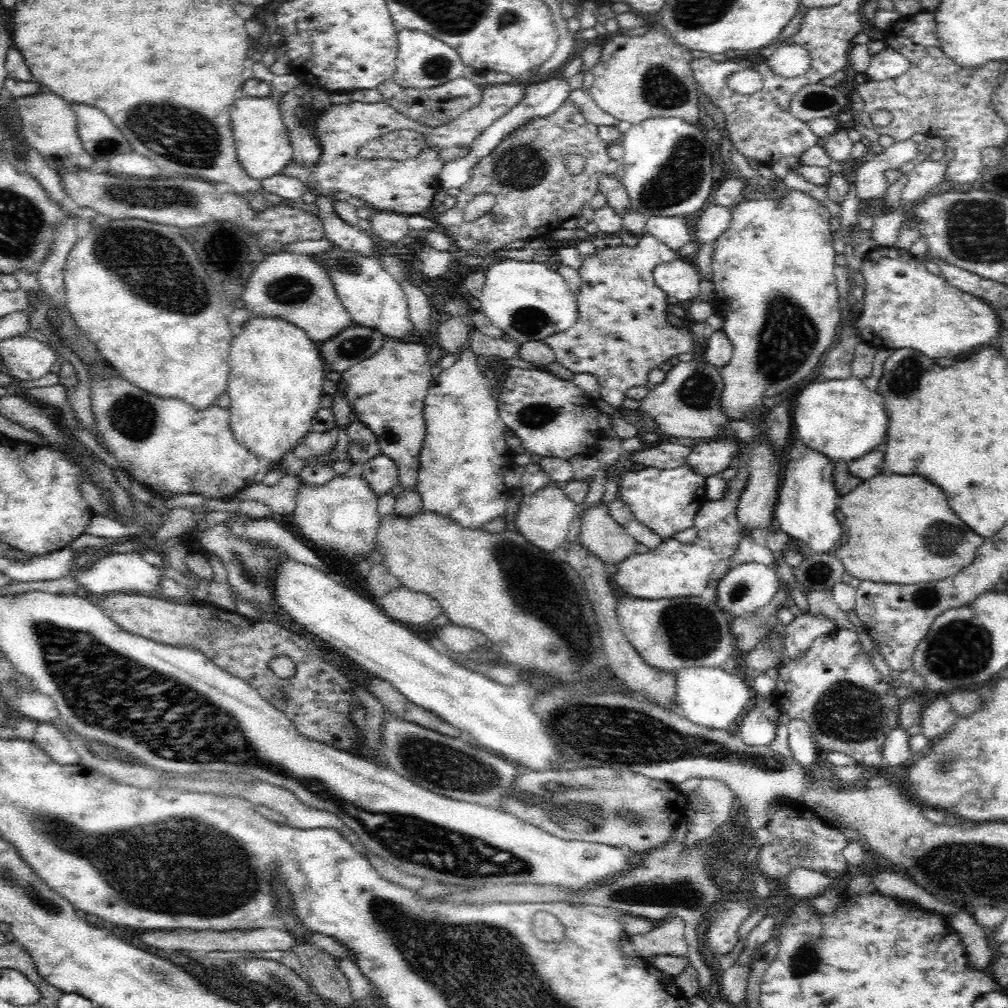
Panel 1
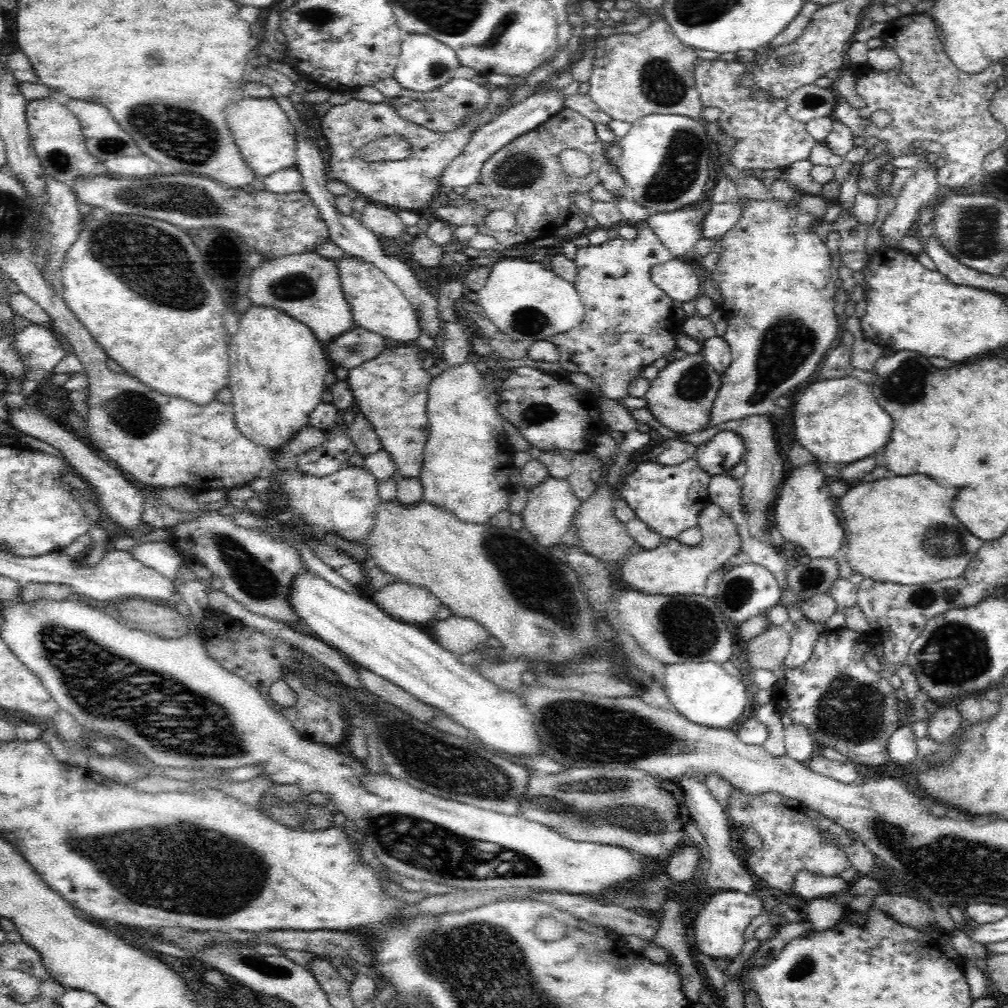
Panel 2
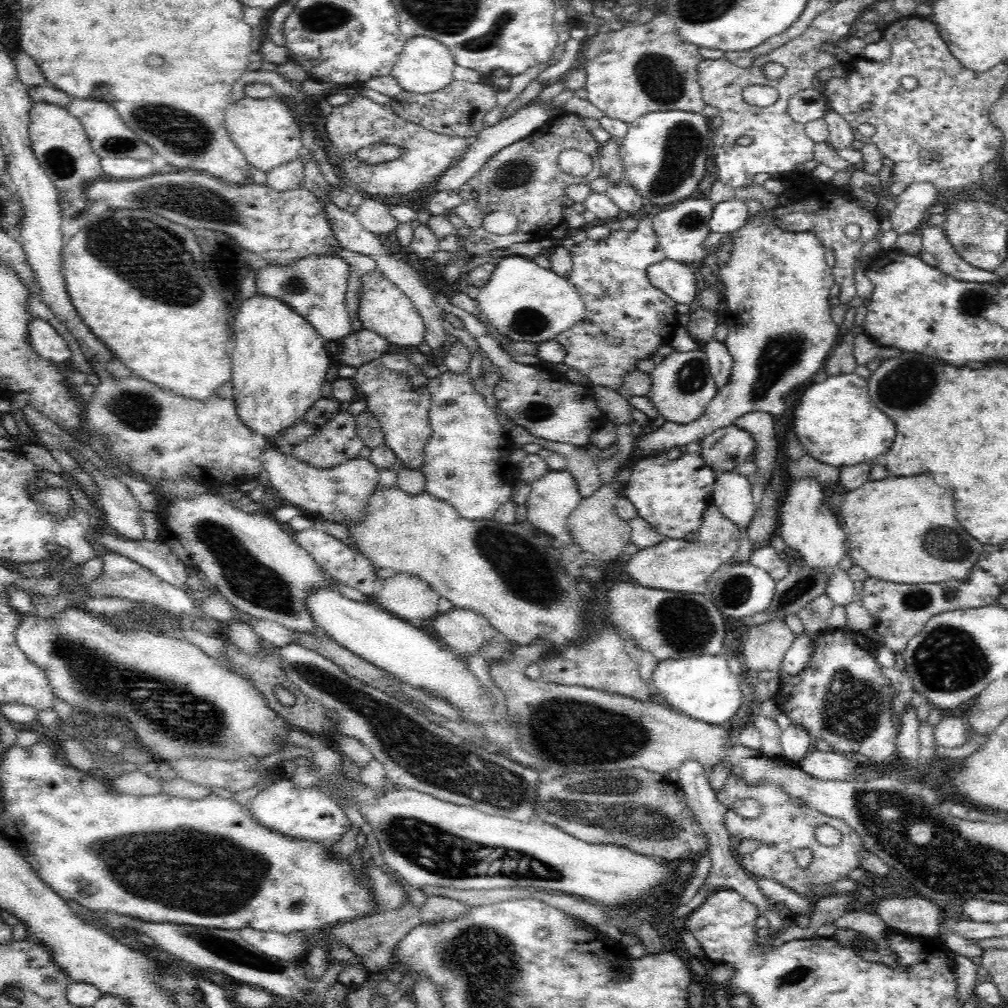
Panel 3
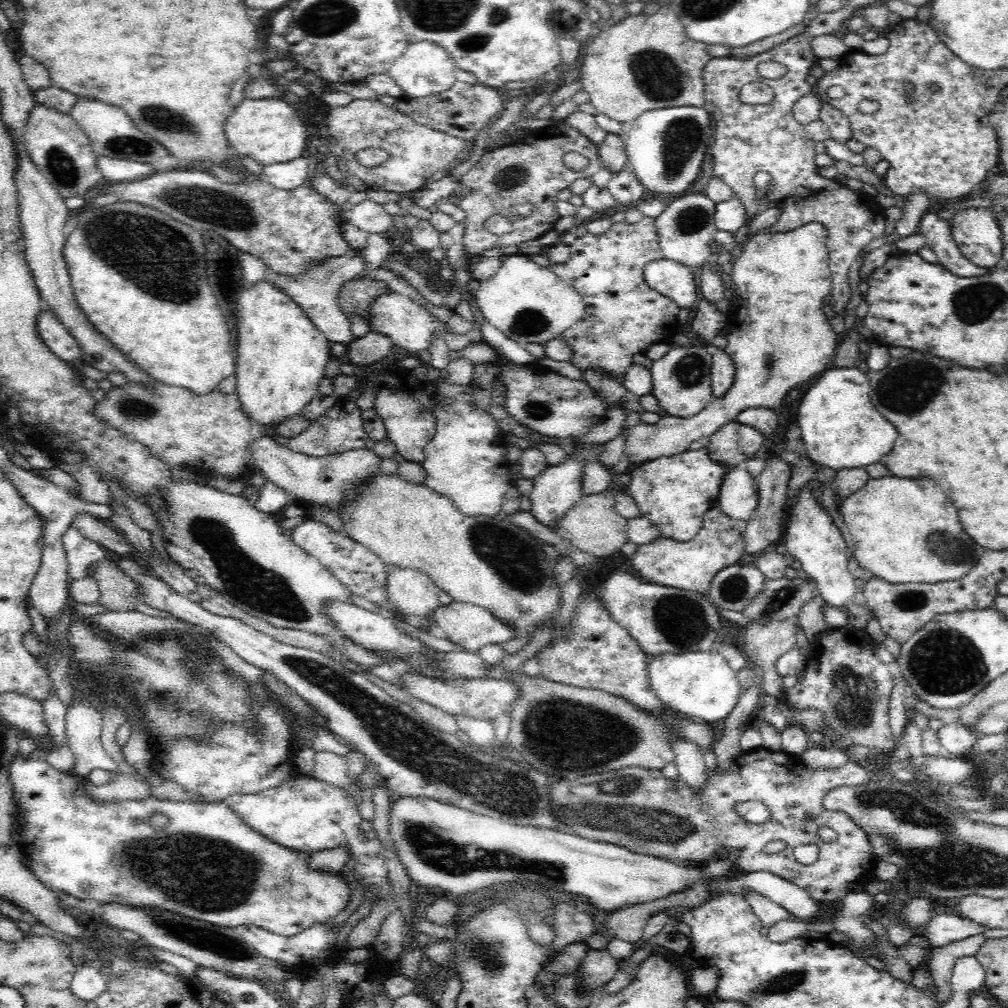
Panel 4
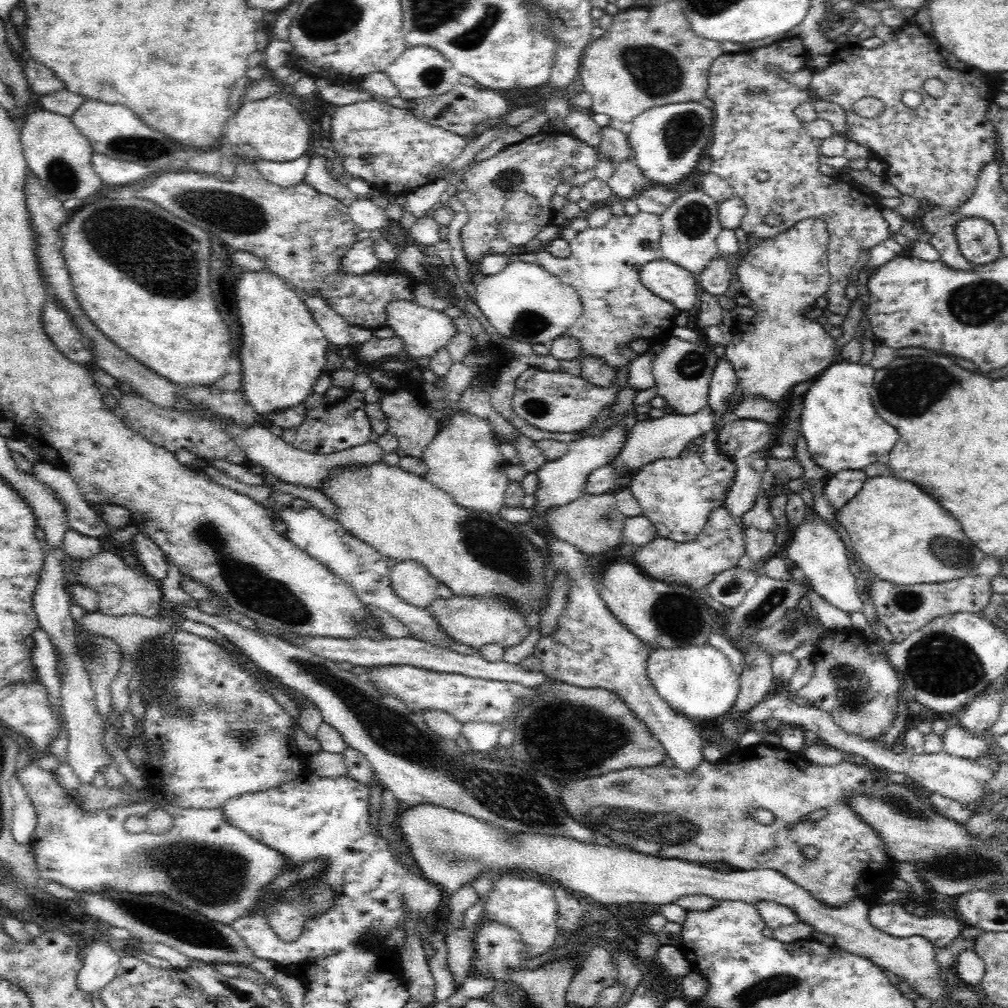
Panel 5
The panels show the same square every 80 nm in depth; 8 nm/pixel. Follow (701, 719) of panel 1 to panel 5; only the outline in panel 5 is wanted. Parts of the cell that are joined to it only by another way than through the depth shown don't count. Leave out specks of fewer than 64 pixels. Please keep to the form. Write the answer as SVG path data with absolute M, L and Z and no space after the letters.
M708 643L684 648L651 647L647 675L662 699L693 720L730 716L739 693L739 675L726 655Z

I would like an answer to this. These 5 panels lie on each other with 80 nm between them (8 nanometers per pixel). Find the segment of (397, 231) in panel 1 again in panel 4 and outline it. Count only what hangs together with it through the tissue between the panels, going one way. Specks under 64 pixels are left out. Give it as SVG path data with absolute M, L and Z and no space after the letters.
M369 199L353 205L345 214L356 228L368 233L380 234L393 225L392 215L382 207L382 204Z

